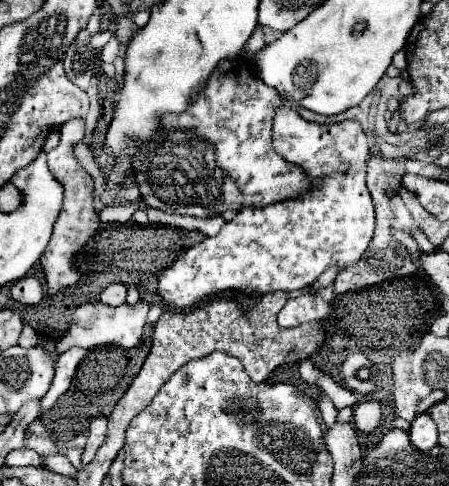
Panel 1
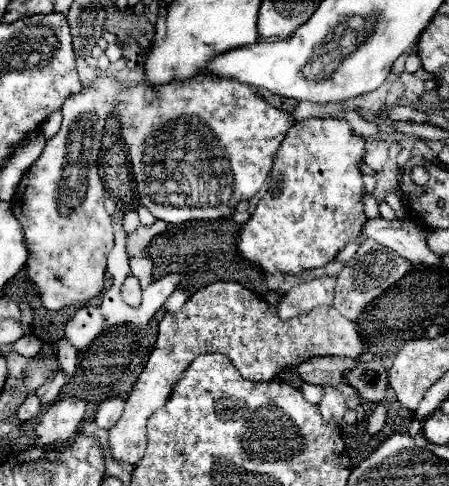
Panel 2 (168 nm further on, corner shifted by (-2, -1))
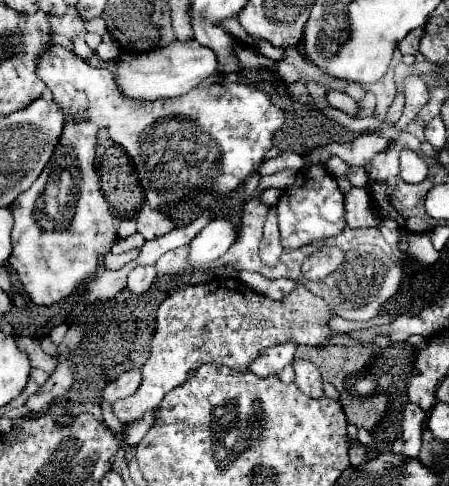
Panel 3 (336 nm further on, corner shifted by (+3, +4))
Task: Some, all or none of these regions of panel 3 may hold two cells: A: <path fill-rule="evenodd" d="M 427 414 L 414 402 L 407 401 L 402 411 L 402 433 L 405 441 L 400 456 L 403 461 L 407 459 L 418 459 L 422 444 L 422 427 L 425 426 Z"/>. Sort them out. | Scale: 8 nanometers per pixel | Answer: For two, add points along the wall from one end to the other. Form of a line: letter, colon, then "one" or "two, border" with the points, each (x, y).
A: one

